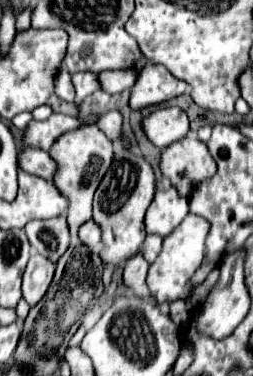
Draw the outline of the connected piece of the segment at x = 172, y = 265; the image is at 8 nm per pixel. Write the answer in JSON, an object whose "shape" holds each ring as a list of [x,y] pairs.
{"shape":[[[187,215],[179,227],[171,235],[163,239],[163,247],[155,263],[149,265],[149,275],[147,275],[147,285],[151,295],[155,297],[157,303],[167,303],[173,299],[187,299],[193,287],[189,285],[191,275],[197,271],[197,267],[203,261],[203,245],[205,245],[205,235],[209,231],[209,223],[201,219],[199,215]]]}

